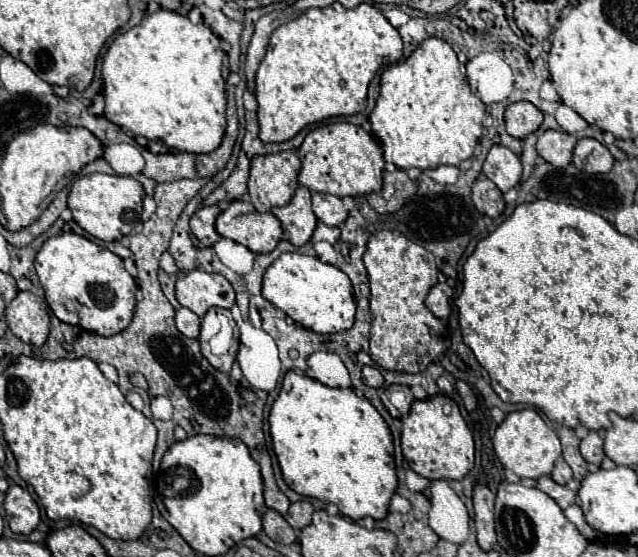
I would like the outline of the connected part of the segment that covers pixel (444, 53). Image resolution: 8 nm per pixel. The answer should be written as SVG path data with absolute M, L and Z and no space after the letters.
M427 38L407 60L383 70L381 96L369 122L387 162L403 170L411 166L429 170L441 164L459 166L473 156L487 108L471 92L464 69L465 65L457 60L457 54L445 40Z

